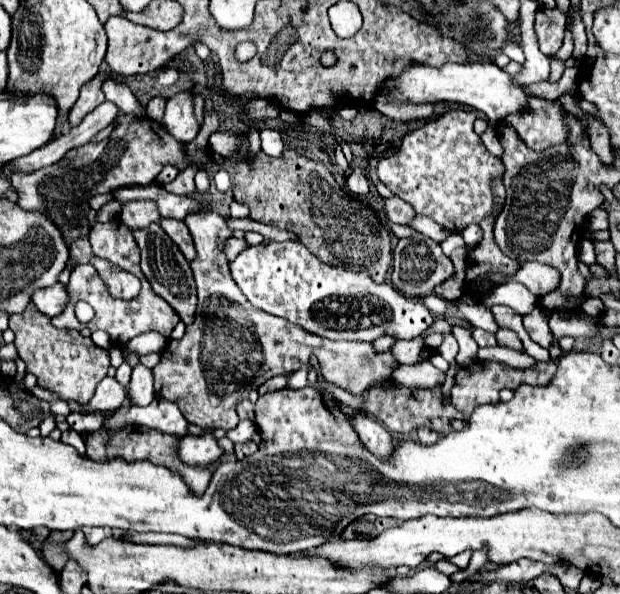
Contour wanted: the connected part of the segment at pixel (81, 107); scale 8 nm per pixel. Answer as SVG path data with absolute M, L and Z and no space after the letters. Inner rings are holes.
M99 73L85 87L81 88L79 99L69 112L68 121L71 127L77 127L89 111L93 111L95 107L99 107L105 101L105 95L101 91L101 83L105 77L107 77L105 73Z

